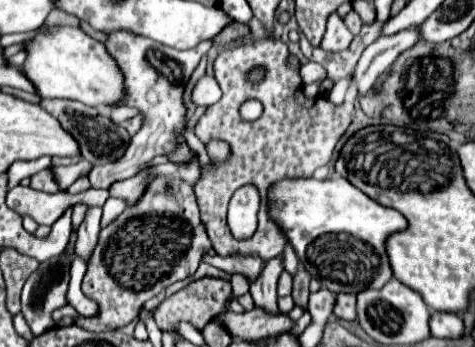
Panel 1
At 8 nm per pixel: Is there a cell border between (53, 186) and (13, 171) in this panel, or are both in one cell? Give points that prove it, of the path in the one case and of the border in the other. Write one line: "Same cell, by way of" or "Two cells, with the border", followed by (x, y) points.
Two cells, with the border (30, 178), (34, 174), (36, 174), (36, 172), (39, 172), (40, 170), (46, 168), (46, 166), (51, 166), (53, 164)

